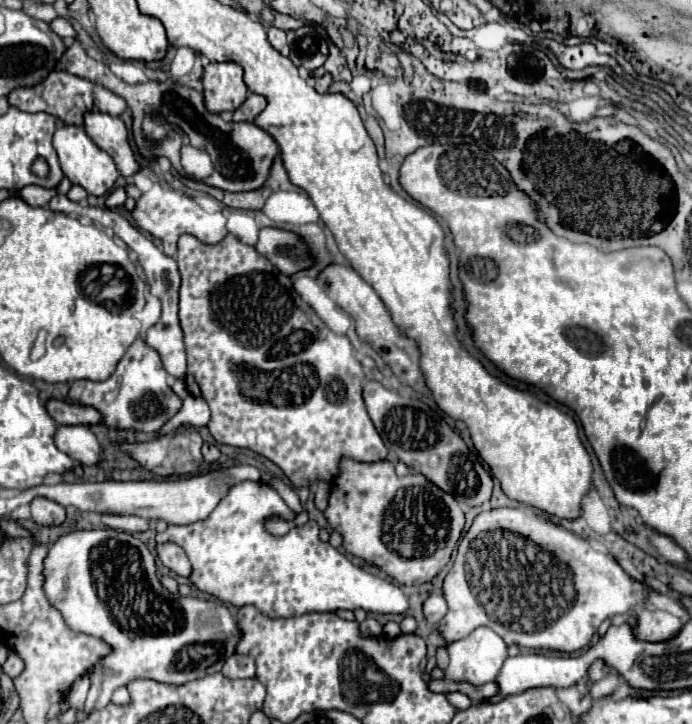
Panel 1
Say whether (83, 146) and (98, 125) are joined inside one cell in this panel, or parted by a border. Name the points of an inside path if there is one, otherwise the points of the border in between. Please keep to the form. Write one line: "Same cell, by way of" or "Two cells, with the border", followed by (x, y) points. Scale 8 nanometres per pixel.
Two cells, with the border (84, 127), (91, 140), (94, 140), (99, 148), (102, 148), (113, 158), (120, 175)

